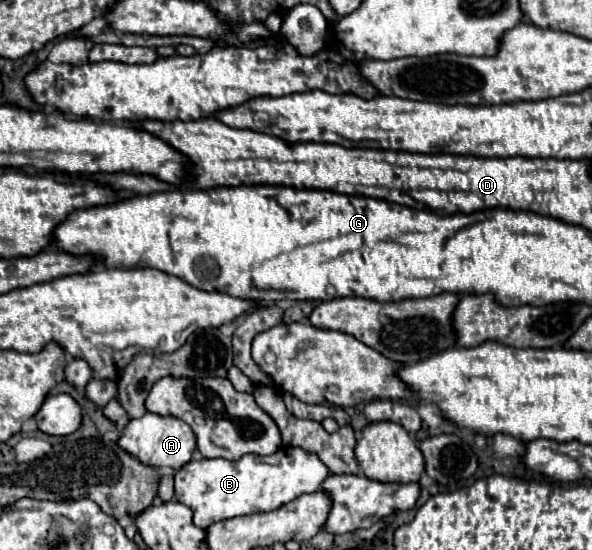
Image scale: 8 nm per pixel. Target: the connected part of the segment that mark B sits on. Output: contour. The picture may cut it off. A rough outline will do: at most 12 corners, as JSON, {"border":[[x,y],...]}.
{"border":[[298,446],[188,462],[194,524],[272,512],[328,478]]}

